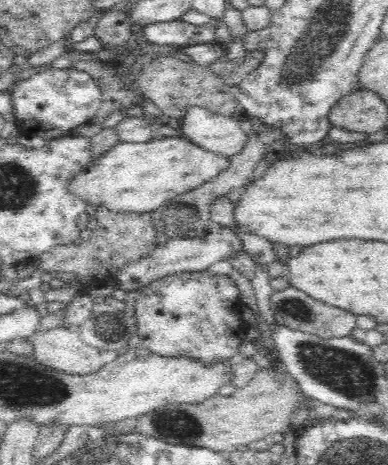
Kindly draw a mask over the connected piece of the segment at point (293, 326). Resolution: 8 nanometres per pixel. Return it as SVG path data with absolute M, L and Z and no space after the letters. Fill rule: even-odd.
M292 285L286 289L273 290L269 299L270 311L278 319L280 326L288 327L292 331L308 333L320 338L342 338L350 336L357 327L357 315L352 312L332 307L318 301Z

